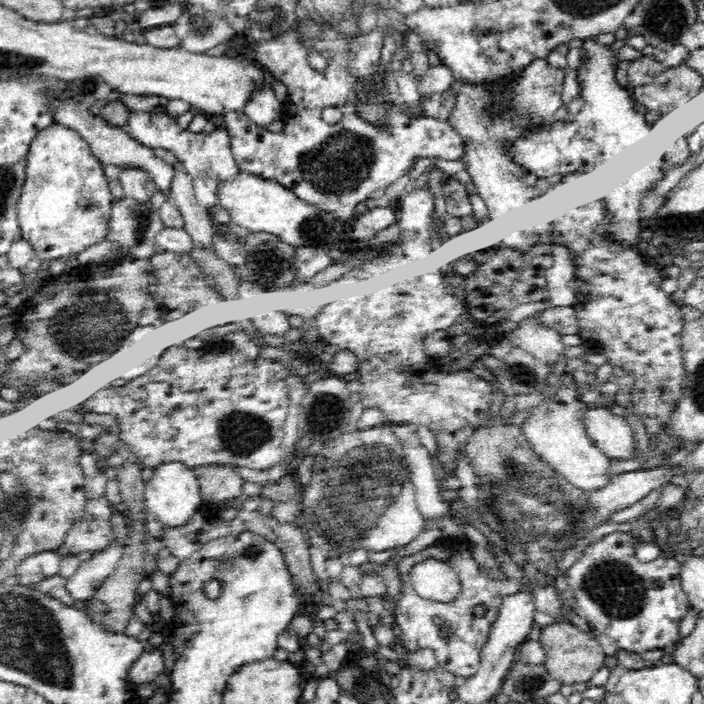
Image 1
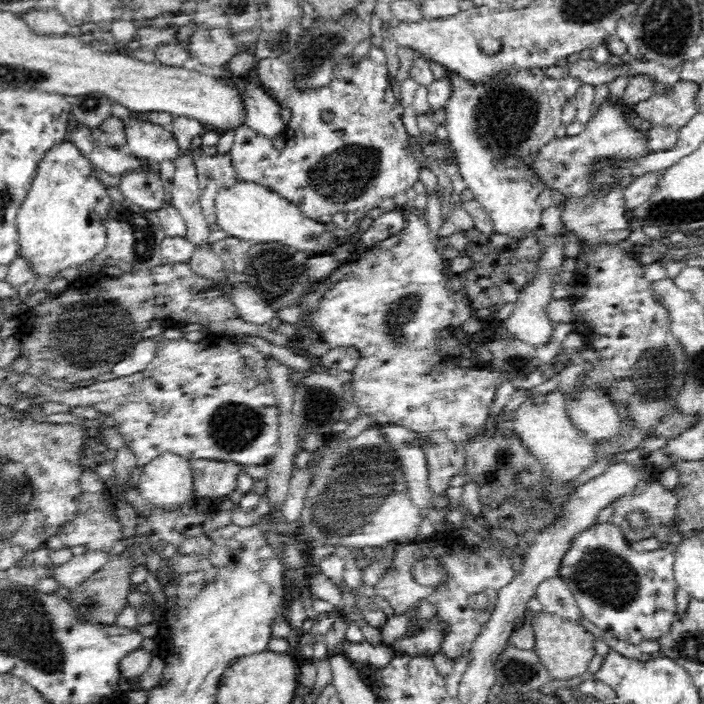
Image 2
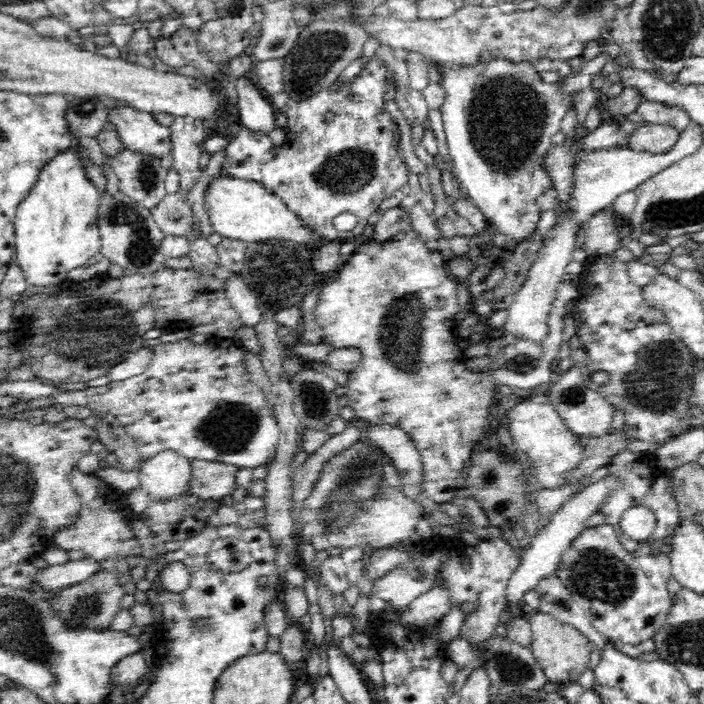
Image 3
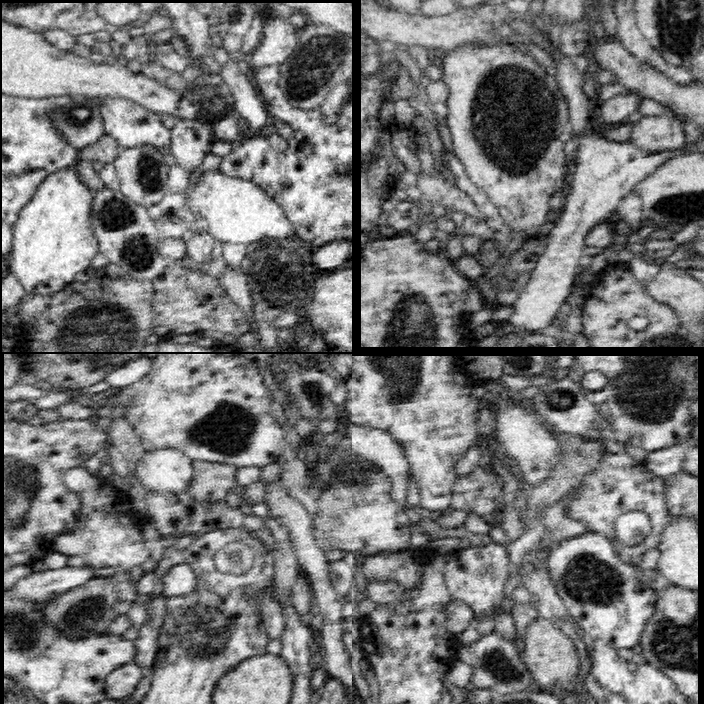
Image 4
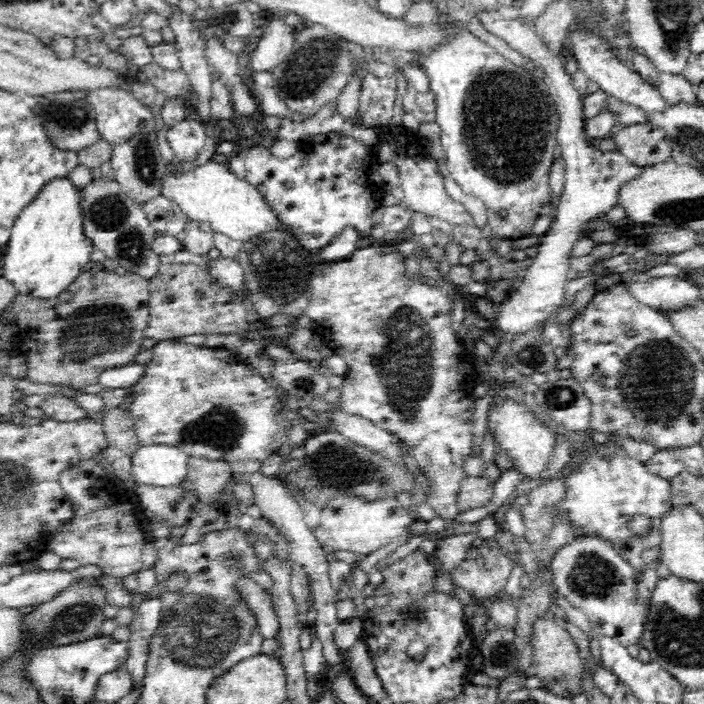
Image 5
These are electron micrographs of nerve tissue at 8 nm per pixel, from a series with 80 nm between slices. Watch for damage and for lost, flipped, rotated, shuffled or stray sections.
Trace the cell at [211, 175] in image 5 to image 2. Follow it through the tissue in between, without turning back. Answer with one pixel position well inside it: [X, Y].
[249, 212]

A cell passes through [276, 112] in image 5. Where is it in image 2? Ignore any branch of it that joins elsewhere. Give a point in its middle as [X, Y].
[322, 174]

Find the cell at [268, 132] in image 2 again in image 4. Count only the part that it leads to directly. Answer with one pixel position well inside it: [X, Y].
[249, 105]

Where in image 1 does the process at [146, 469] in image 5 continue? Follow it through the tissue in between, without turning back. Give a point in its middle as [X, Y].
[174, 493]

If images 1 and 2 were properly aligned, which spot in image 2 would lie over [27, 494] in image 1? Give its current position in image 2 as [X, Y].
[23, 485]

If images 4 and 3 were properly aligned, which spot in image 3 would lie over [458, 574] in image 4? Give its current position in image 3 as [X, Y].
[465, 571]

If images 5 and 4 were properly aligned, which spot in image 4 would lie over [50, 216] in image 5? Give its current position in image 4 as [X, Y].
[51, 218]

